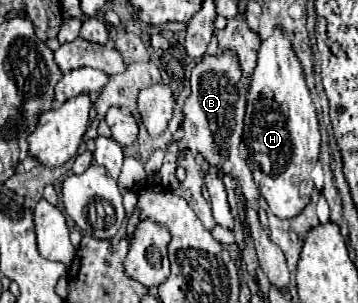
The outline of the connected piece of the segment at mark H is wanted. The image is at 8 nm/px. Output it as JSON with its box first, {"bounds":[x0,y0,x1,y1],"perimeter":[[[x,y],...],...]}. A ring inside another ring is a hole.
{"bounds":[243,29,321,219],"perimeter":[[[277,29],[259,49],[247,95],[243,145],[247,149],[245,161],[249,169],[253,169],[253,179],[279,219],[291,219],[307,205],[313,191],[311,169],[319,159],[319,143],[321,135],[315,105],[305,85],[301,63],[285,33]]]}

